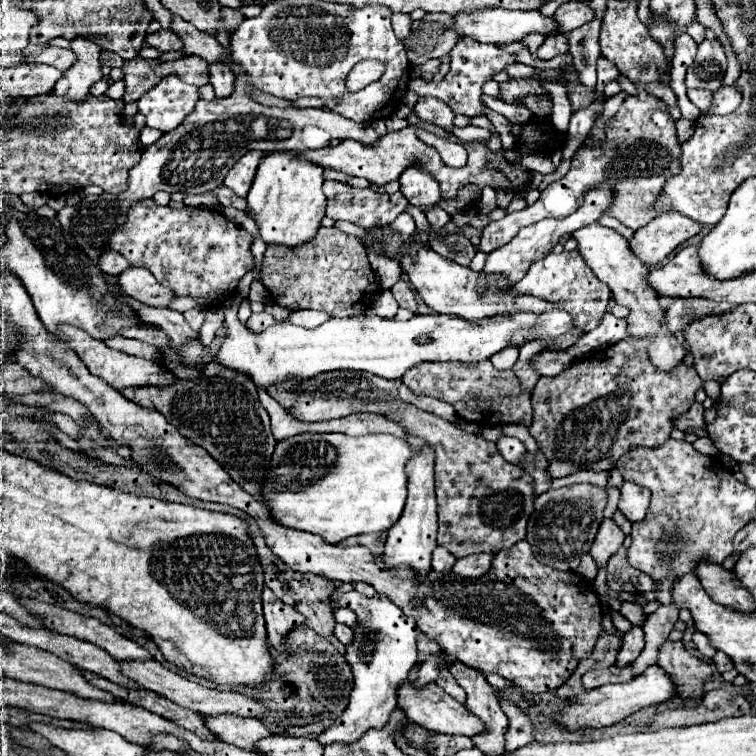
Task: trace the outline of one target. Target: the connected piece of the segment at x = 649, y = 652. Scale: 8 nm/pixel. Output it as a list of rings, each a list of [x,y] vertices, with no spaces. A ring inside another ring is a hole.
[[[673,604],[667,606],[659,606],[653,614],[647,616],[645,624],[643,624],[643,632],[645,632],[645,648],[641,652],[641,656],[633,662],[633,676],[639,676],[645,672],[645,668],[657,664],[657,656],[659,656],[659,648],[661,644],[667,640],[669,632],[673,630],[673,624],[679,618],[679,610]]]

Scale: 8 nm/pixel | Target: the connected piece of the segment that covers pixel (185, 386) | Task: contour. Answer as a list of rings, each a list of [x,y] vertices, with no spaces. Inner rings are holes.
[[[211,362],[195,380],[177,378],[163,388],[125,388],[121,394],[143,408],[159,410],[185,438],[205,448],[245,492],[261,500],[259,476],[265,474],[265,464],[269,464],[277,440],[271,434],[269,414],[259,402],[257,386],[249,376]]]

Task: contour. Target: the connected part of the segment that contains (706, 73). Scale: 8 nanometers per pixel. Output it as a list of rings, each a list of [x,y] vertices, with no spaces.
[[[703,40],[699,44],[693,64],[687,68],[687,88],[707,88],[717,92],[721,88],[721,76],[725,76],[727,56],[719,40]]]

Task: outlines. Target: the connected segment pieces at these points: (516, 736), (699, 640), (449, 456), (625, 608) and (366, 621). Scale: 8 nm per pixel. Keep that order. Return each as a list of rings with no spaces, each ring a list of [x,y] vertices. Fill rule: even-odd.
[[[499,700],[499,704],[501,704],[505,716],[509,718],[509,730],[505,734],[505,752],[511,754],[517,748],[537,742],[535,740],[535,726],[529,720],[529,716],[525,716],[525,712],[509,700]]]
[[[693,632],[693,644],[695,644],[695,648],[697,648],[705,658],[713,658],[713,654],[717,652],[717,650],[709,644],[707,636],[701,634],[701,632]]]
[[[405,402],[393,416],[385,418],[397,420],[407,432],[423,438],[435,448],[439,546],[453,552],[455,558],[461,558],[477,552],[497,554],[525,538],[527,520],[533,512],[535,500],[533,480],[529,480],[529,474],[521,468],[507,462],[493,442],[479,434],[469,434],[459,426]]]
[[[631,602],[631,604],[621,604],[621,614],[623,614],[631,624],[635,624],[635,626],[641,626],[643,620],[645,620],[643,610],[639,610],[639,606],[637,606],[635,602]]]
[[[347,592],[339,600],[333,602],[335,608],[349,608],[357,614],[357,628],[355,632],[355,642],[347,646],[347,662],[355,674],[355,688],[349,698],[349,706],[345,712],[335,720],[335,724],[327,730],[323,730],[317,740],[321,744],[331,744],[331,742],[355,742],[359,740],[365,732],[371,728],[379,730],[387,724],[391,712],[395,710],[397,704],[397,686],[407,680],[409,670],[417,662],[417,634],[419,628],[415,620],[407,618],[401,608],[389,602],[385,596],[375,596],[375,598],[365,598],[359,592]],[[357,634],[367,634],[365,638],[359,640],[357,644]]]

